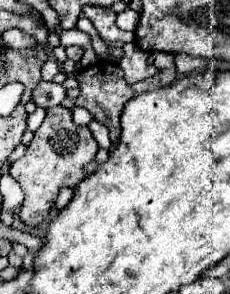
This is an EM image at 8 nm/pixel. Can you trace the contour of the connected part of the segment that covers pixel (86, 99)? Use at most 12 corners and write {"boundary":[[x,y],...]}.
{"boundary":[[98,60],[80,70],[80,96],[112,144],[120,114],[134,96],[154,88],[152,78],[128,84],[118,64]]}

